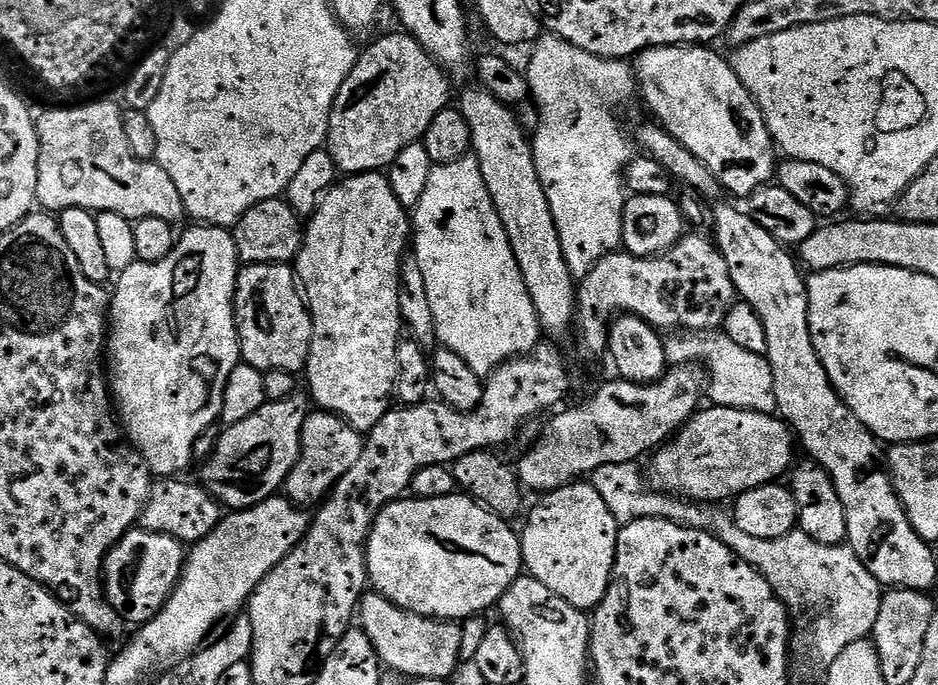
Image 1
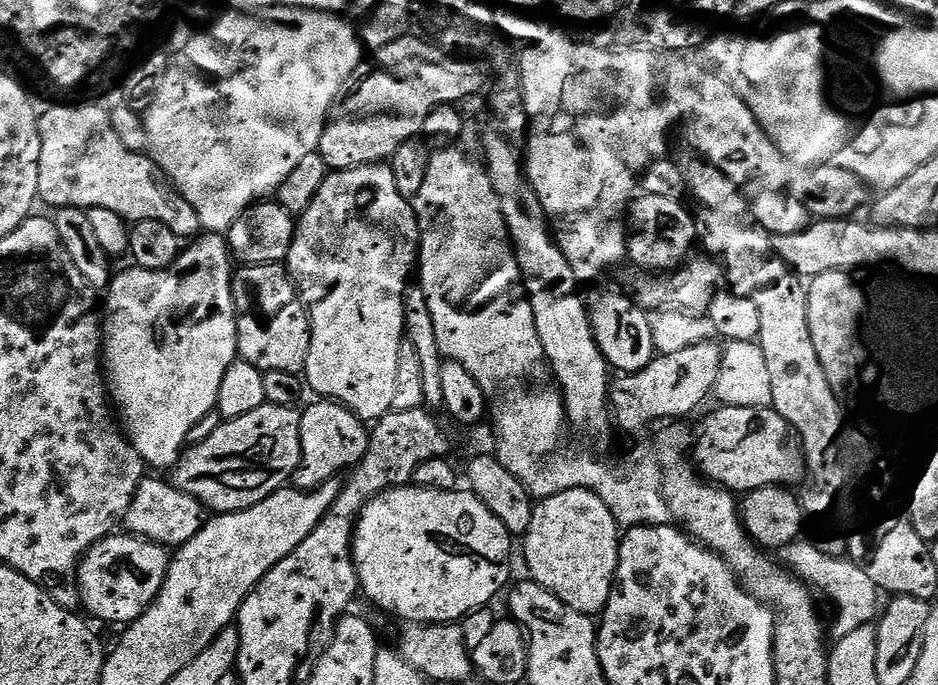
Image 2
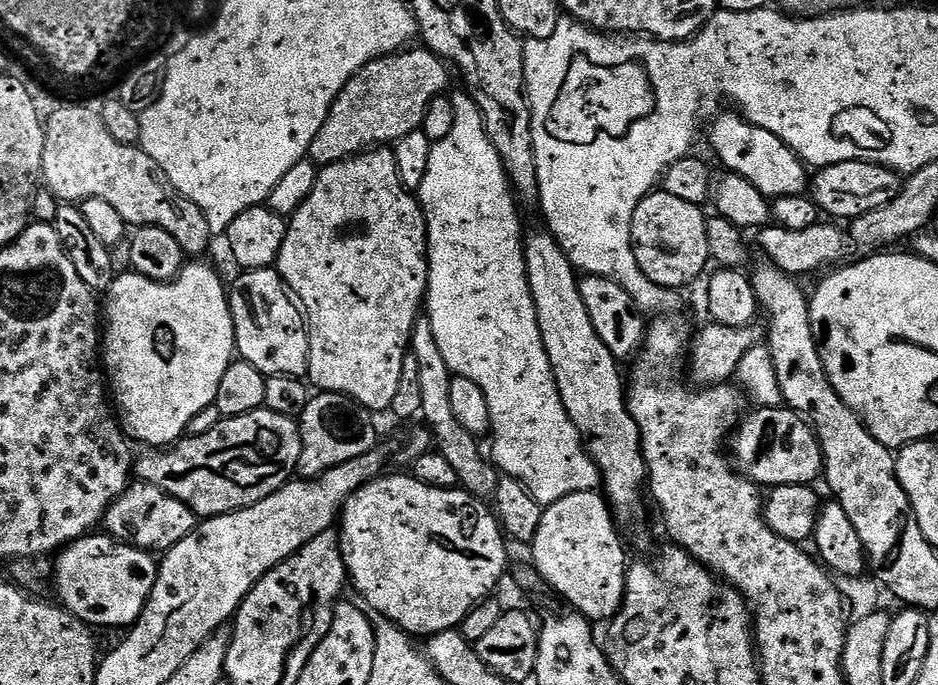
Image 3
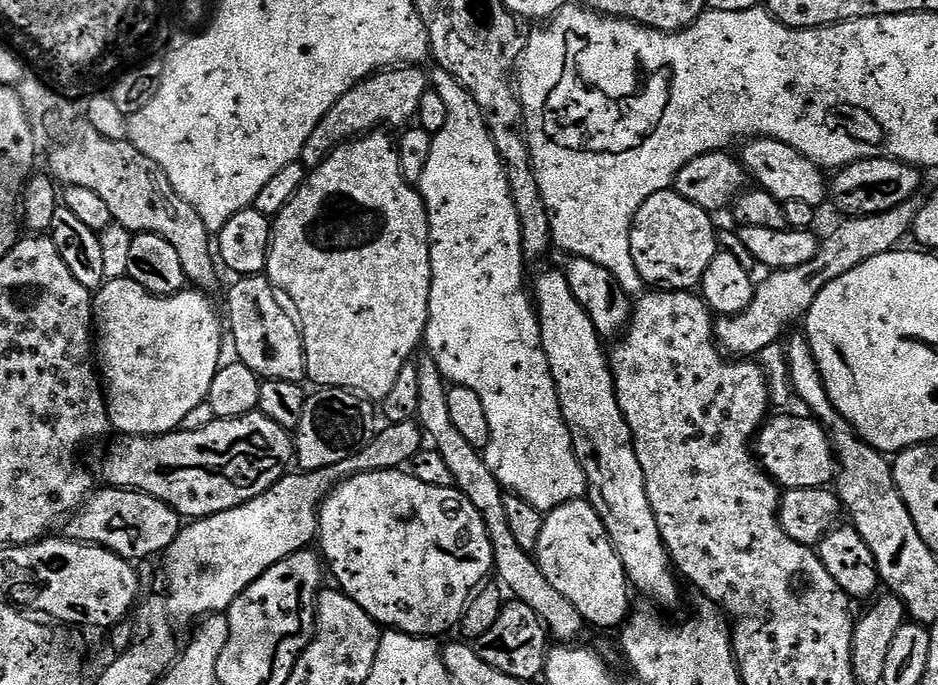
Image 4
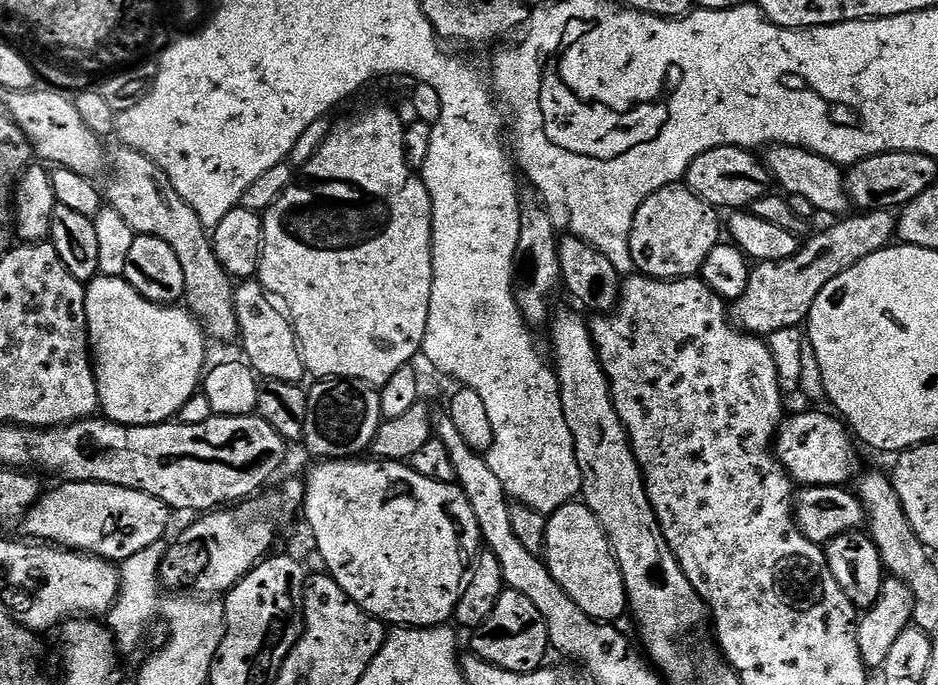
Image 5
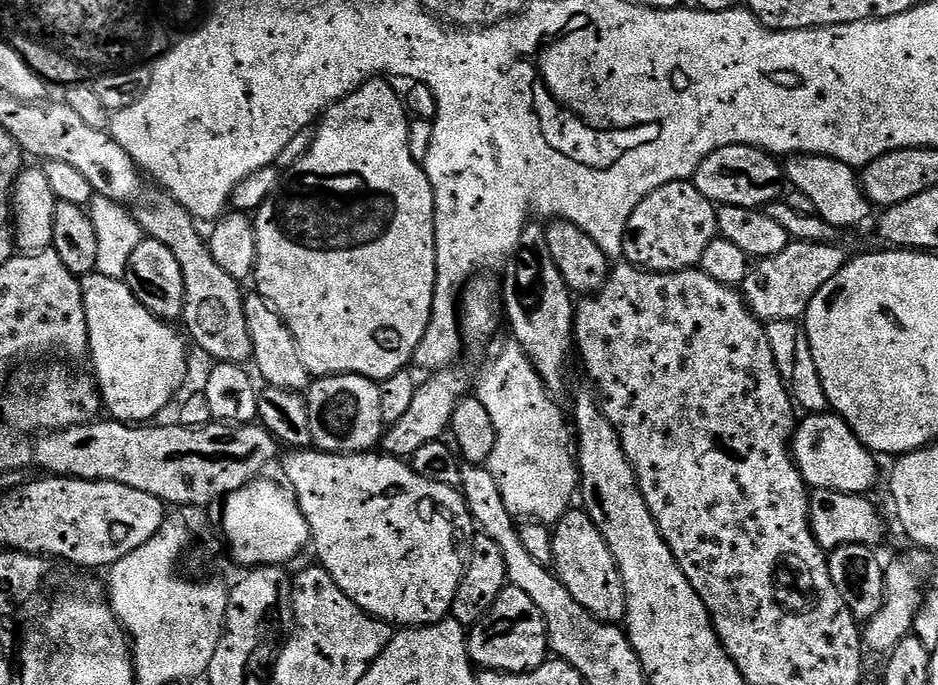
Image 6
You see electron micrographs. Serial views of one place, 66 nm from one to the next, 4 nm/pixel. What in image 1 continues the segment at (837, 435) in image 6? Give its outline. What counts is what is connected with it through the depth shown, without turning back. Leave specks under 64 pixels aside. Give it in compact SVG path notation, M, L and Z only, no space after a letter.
M706 408L691 416L651 457L646 479L656 491L689 502L716 504L724 502L720 500L731 501L746 490L779 481L780 475L793 467L794 433L779 415L750 409Z

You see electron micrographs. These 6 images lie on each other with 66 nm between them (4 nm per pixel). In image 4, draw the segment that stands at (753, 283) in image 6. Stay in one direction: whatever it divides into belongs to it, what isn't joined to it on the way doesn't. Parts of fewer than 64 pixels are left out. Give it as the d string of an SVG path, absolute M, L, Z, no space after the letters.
M910 199L902 202L902 206L894 206L894 210L886 210L882 214L841 219L841 224L828 237L820 240L820 249L808 262L802 262L802 266L769 271L765 275L768 277L756 284L756 293L746 310L733 316L719 317L715 321L717 345L732 358L759 357L760 352L777 343L789 331L787 328L796 319L799 321L807 317L814 298L818 298L818 294L822 294L822 290L834 282L834 278L842 278L842 274L854 270L854 266L862 266L862 262L870 258L878 258L878 254L893 251L899 245L896 243L911 233L917 207L917 201Z

